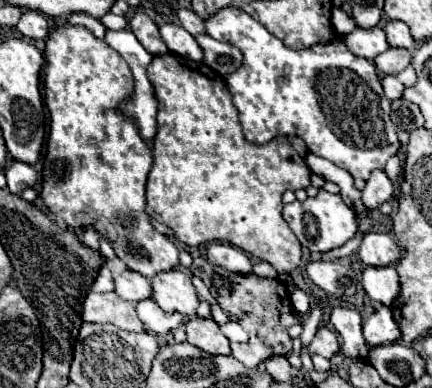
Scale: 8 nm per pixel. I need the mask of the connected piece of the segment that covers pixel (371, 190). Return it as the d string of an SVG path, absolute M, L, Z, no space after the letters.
M376 169L372 171L372 177L366 181L366 187L362 191L362 201L368 209L378 209L384 201L388 201L394 195L394 183L392 179Z

